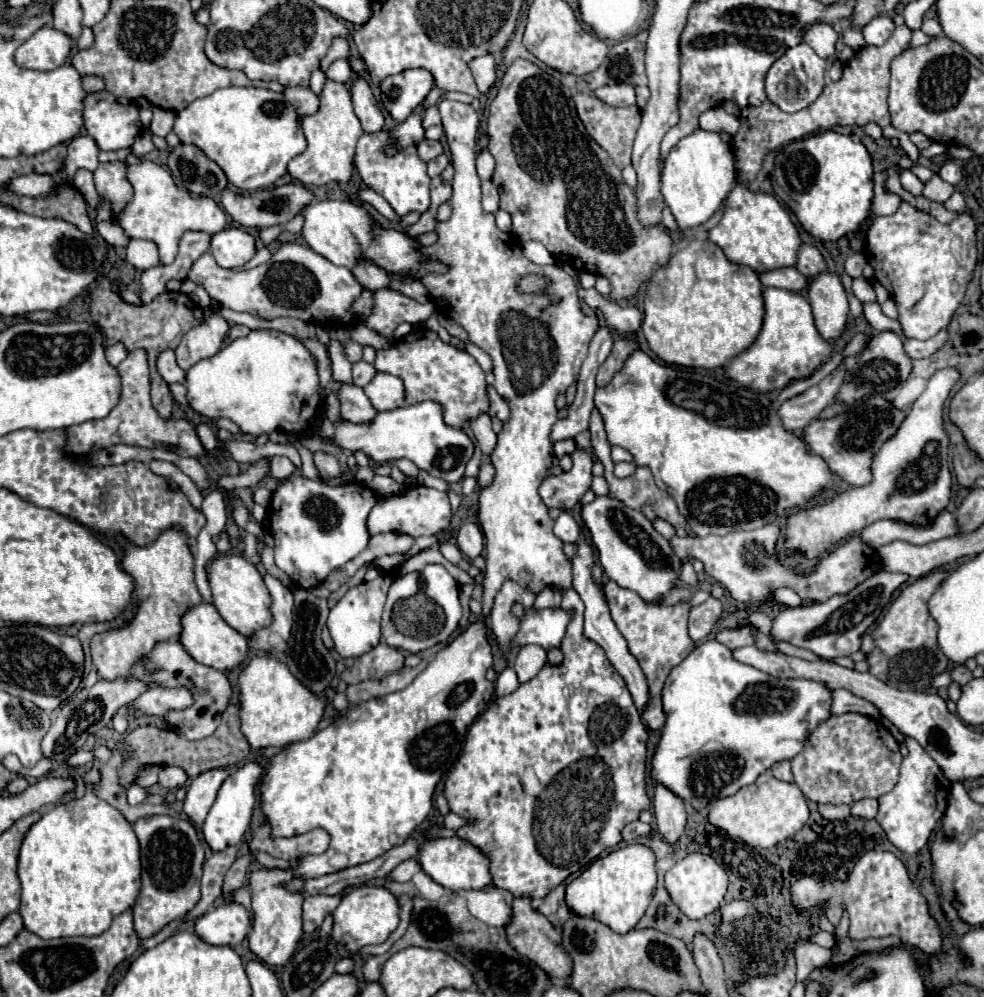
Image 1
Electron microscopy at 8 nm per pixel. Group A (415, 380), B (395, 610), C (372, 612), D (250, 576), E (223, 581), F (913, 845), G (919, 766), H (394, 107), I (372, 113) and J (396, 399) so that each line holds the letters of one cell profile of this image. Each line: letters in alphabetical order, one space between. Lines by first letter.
A
B
C
D E
F G
H
I
J

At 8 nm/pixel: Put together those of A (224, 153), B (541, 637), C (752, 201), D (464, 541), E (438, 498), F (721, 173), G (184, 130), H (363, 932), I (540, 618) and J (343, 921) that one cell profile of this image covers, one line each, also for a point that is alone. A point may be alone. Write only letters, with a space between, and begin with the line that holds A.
A G
B I
C
D
E
F
H J

